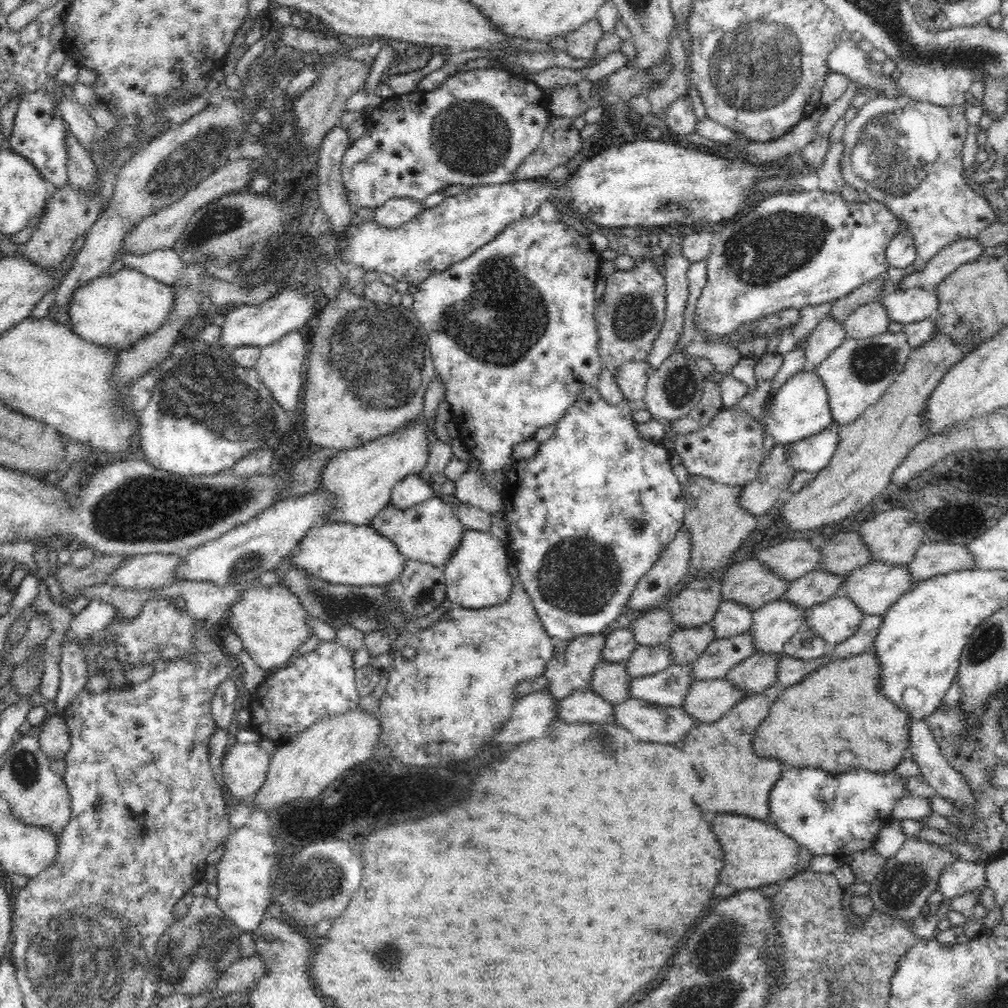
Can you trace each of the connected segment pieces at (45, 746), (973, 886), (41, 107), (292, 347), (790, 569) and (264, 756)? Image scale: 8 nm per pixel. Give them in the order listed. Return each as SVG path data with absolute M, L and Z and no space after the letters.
M61 715L48 716L47 720L36 731L40 747L50 759L62 760L70 750L70 733L66 721Z
M962 858L946 866L938 880L938 890L946 899L958 898L986 888L986 873L982 863L964 861Z
M43 87L22 97L13 123L13 131L6 145L14 149L18 155L25 156L40 172L42 179L48 183L50 188L66 186L69 160L66 130L69 130L69 124L62 116L62 111L59 111L53 92L48 92Z
M299 330L287 332L280 340L261 347L258 362L255 364L257 375L284 410L296 410L296 406L299 408L298 402L300 402L300 394L302 394L302 366L304 366L302 362L306 352L302 331Z
M802 538L802 540L786 540L772 548L761 550L754 554L754 559L760 559L777 576L792 582L818 569L822 556L819 548L812 546L808 538Z
M231 741L222 760L223 781L233 800L251 799L266 782L270 755L259 743Z

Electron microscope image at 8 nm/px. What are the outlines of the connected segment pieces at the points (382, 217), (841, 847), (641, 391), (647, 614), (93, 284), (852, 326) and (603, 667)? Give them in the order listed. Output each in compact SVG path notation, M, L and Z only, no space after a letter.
M394 197L374 210L373 220L388 229L395 229L416 218L423 210L423 201Z
M792 768L782 774L776 786L770 792L770 814L767 822L778 827L786 836L790 836L802 845L812 855L835 855L852 853L872 849L878 834L892 818L892 809L898 800L908 796L906 787L908 777L896 775L894 772L878 774L868 770L850 770L842 772L840 776L824 772L820 768Z
M642 360L640 362L626 362L620 368L618 376L614 376L614 379L624 395L625 402L633 404L637 400L643 400L649 375L653 371L648 361Z
M667 608L641 612L633 620L630 628L634 631L634 639L638 641L639 645L651 647L666 645L677 625Z
M123 268L111 275L91 279L72 294L67 313L70 328L82 339L103 347L132 348L136 342L154 334L176 307L174 287L162 284L137 270Z
M881 300L870 302L858 308L843 322L846 336L851 339L872 338L884 334L890 326L890 315Z
M602 660L594 672L590 687L598 695L613 705L622 704L630 699L630 682L632 677L626 673L625 663L611 663Z

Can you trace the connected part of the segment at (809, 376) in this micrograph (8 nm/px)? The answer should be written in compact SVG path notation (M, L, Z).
M806 368L795 372L780 386L767 403L764 419L760 422L762 432L769 432L776 445L789 445L804 440L826 430L832 423L834 419L830 413L826 385L816 370L809 371Z

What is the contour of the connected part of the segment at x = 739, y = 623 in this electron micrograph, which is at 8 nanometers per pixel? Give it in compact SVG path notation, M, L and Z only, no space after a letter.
M722 600L712 620L716 638L727 639L750 630L754 624L752 609L732 600Z

